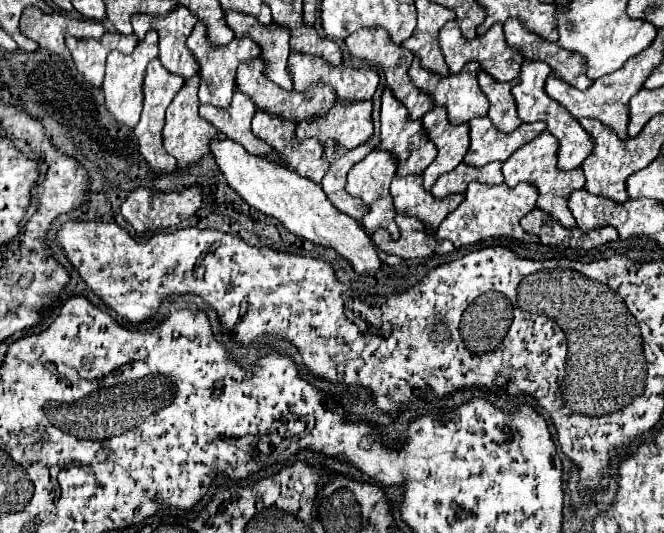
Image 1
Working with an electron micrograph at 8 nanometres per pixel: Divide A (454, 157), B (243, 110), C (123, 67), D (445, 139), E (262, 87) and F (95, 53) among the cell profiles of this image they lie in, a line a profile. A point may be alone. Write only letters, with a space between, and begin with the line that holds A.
A D
B
C
E
F

